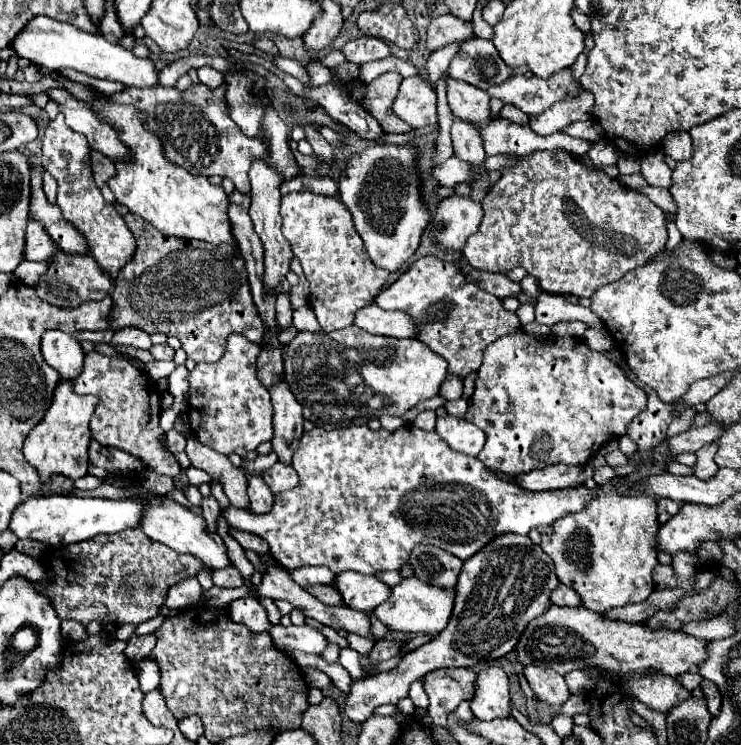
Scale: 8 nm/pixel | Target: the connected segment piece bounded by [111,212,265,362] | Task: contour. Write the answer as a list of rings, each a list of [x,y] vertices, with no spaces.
[[[131,212],[123,220],[137,240],[137,252],[119,272],[113,286],[113,330],[135,326],[149,334],[161,332],[175,336],[187,352],[187,358],[195,362],[217,362],[225,352],[229,334],[243,334],[257,344],[263,342],[265,326],[253,304],[243,256],[235,248],[229,244],[213,246],[199,240],[167,238],[147,220]]]

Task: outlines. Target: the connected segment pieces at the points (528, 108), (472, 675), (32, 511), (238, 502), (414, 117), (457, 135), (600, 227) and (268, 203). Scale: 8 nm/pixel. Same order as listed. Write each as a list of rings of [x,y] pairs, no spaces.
[[[565,68],[563,72],[557,72],[555,76],[543,80],[543,78],[513,78],[513,80],[505,80],[499,86],[493,86],[487,90],[489,96],[493,98],[501,98],[505,104],[513,104],[519,110],[523,110],[529,116],[537,116],[541,112],[545,112],[547,108],[551,108],[555,102],[559,100],[567,100],[567,98],[577,98],[581,92],[579,82],[573,78],[571,68]]]
[[[443,668],[425,676],[425,692],[429,696],[429,716],[435,726],[445,728],[447,710],[455,710],[459,702],[471,700],[477,672],[471,668]]]
[[[37,496],[27,498],[11,516],[9,530],[17,538],[31,538],[47,546],[67,546],[89,540],[97,534],[113,534],[125,528],[137,528],[145,506],[139,500],[121,498],[77,498],[77,496]]]
[[[193,434],[187,438],[187,454],[191,458],[191,464],[195,468],[205,470],[213,482],[219,482],[235,508],[247,508],[249,496],[247,496],[247,476],[241,472],[241,468],[235,468],[227,456],[215,452],[213,448],[199,444]]]
[[[411,76],[401,82],[393,104],[395,116],[403,116],[411,128],[437,124],[437,96],[435,90],[421,76]]]
[[[455,118],[453,126],[451,126],[451,136],[453,136],[453,150],[455,150],[453,156],[457,156],[459,160],[463,160],[471,166],[473,178],[467,180],[467,184],[473,188],[475,180],[481,178],[483,174],[487,174],[487,168],[483,166],[487,156],[485,156],[485,150],[483,150],[481,134],[469,122],[463,124],[463,120]]]
[[[541,150],[531,156],[521,156],[519,164],[505,170],[495,188],[481,202],[485,216],[475,236],[463,248],[467,262],[485,272],[507,274],[515,266],[523,266],[529,276],[549,294],[573,294],[591,298],[591,294],[629,270],[645,266],[655,254],[665,248],[667,226],[663,210],[647,200],[647,196],[629,190],[619,180],[611,180],[597,168],[585,168],[577,156],[565,150]]]
[[[255,160],[255,164],[249,170],[249,182],[251,182],[251,208],[249,208],[249,212],[251,212],[255,232],[261,238],[263,248],[265,248],[265,286],[275,290],[281,276],[285,276],[291,270],[289,260],[293,258],[291,246],[281,234],[281,214],[279,214],[281,192],[279,192],[279,186],[283,182],[283,176],[279,176],[279,172],[275,172],[267,162]]]

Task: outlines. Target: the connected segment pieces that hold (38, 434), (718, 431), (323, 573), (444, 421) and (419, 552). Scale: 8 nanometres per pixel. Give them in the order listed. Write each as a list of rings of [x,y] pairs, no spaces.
[[[63,380],[53,396],[53,404],[47,410],[41,424],[31,430],[23,444],[23,456],[25,460],[37,468],[39,478],[47,484],[51,482],[53,474],[65,476],[69,480],[79,480],[87,474],[89,460],[87,460],[87,446],[91,442],[89,432],[89,420],[95,410],[97,398],[95,396],[77,396],[67,380]]]
[[[707,424],[703,428],[691,428],[683,434],[669,438],[667,446],[669,446],[669,452],[673,456],[683,454],[683,452],[697,452],[701,446],[717,442],[723,432],[725,432],[725,428],[721,428],[719,424]]]
[[[303,566],[295,572],[291,572],[291,576],[299,586],[305,588],[309,584],[327,584],[327,572],[331,572],[331,570],[323,568],[323,566]]]
[[[455,416],[437,418],[435,430],[449,444],[451,450],[467,456],[477,456],[485,446],[485,434],[475,424],[469,424],[463,418]]]
[[[417,544],[411,550],[409,564],[413,566],[415,576],[419,580],[439,588],[453,588],[457,584],[457,576],[461,572],[463,560],[451,556],[441,548],[429,544]]]

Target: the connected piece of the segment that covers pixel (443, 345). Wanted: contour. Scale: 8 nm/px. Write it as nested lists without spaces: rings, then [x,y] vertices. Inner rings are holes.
[[[425,256],[413,262],[405,274],[377,294],[375,304],[383,310],[407,312],[417,324],[415,338],[447,360],[449,376],[465,378],[467,374],[477,372],[483,362],[483,352],[491,342],[521,330],[515,312],[503,310],[497,296],[469,284],[457,266],[435,256]]]

